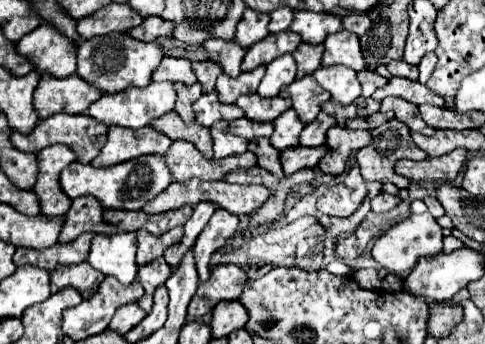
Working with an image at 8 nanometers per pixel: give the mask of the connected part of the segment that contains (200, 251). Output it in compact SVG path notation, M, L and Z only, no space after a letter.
M216 208L210 222L206 224L206 228L200 232L196 246L194 246L194 258L196 258L198 276L202 282L210 274L208 260L210 260L212 252L222 248L226 244L226 240L236 232L236 228L238 228L238 216L224 208Z

